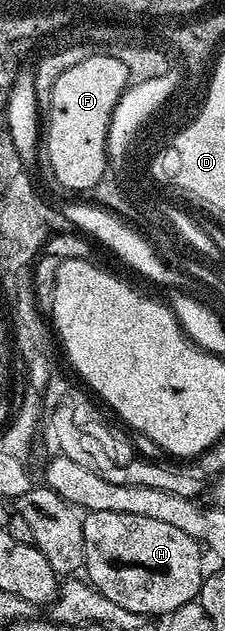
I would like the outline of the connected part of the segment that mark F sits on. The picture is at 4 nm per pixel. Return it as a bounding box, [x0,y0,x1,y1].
[44,55,126,193]

